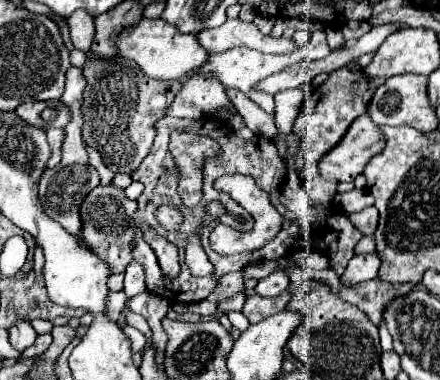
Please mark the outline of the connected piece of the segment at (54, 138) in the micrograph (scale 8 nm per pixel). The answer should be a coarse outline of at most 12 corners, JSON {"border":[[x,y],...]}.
{"border":[[47,130],[53,158],[49,166],[61,162],[61,146],[65,130]]}

